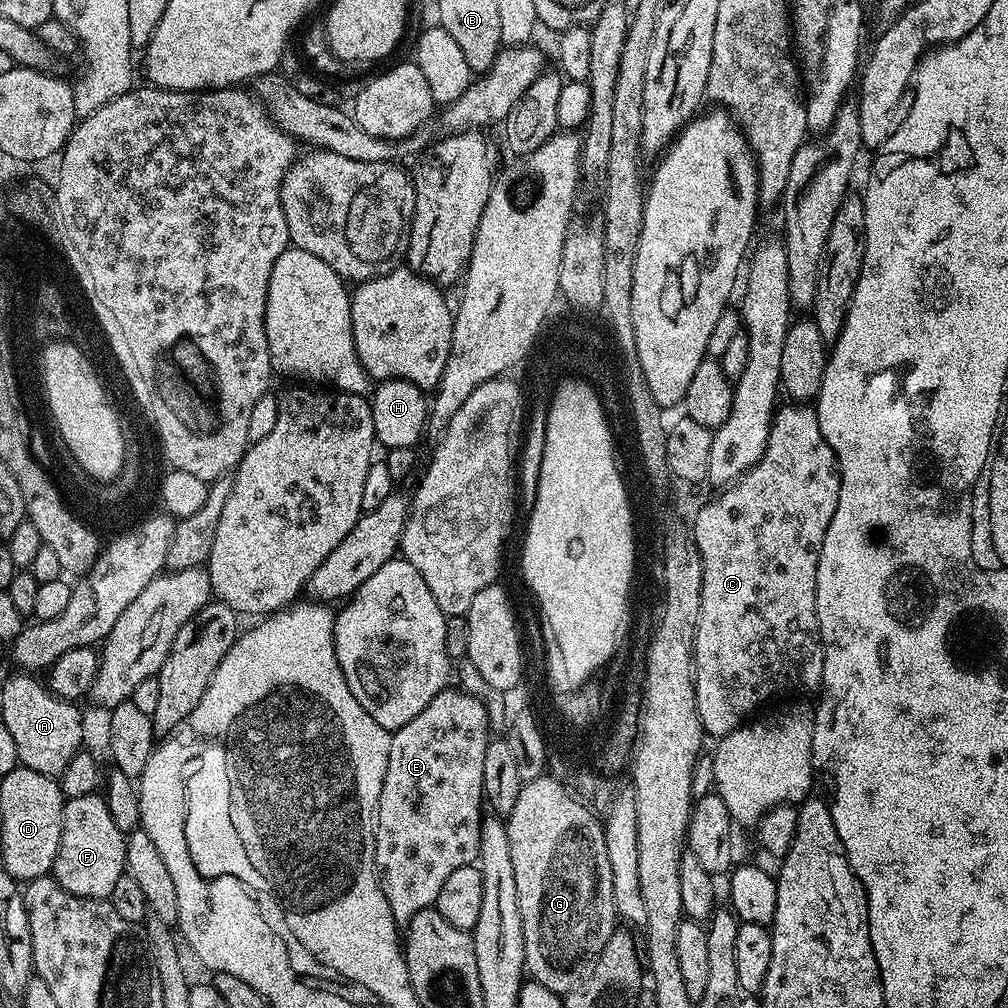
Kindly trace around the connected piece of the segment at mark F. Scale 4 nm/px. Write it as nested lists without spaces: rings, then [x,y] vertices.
[[[91,792],[82,798],[65,799],[64,817],[62,818],[62,838],[60,849],[56,855],[54,875],[58,883],[70,894],[82,898],[108,900],[112,895],[118,878],[125,875],[124,859],[126,858],[126,834],[114,826],[114,818],[110,818],[110,810],[106,806],[103,795]]]

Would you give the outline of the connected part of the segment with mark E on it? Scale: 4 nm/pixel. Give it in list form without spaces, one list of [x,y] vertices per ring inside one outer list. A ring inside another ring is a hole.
[[[445,687],[406,726],[392,732],[386,778],[382,782],[380,806],[376,809],[376,867],[380,887],[386,894],[390,914],[397,925],[408,926],[419,912],[435,905],[438,894],[450,878],[452,852],[475,853],[480,847],[480,800],[482,804],[482,758],[490,739],[488,712],[480,700]]]

